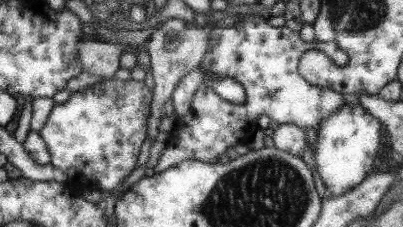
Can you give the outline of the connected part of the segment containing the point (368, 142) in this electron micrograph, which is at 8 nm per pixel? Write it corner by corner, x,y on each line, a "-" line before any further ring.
345,104
332,115
321,120
315,130
316,149
312,158
316,164
318,178
331,197
338,197
362,183
372,170
372,160
380,146
381,122
373,118
359,104

